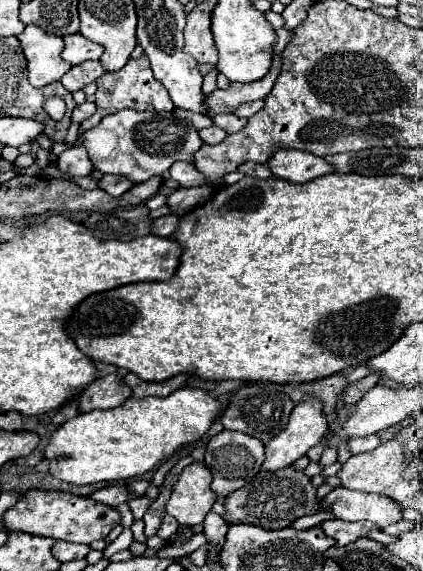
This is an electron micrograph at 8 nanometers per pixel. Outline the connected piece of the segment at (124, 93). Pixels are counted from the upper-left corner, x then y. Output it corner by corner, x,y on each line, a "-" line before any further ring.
141,55
137,59
129,59
127,65
117,71
117,73
105,73
97,79
97,93
95,93
95,105
97,105
97,111
81,123
79,127
79,135
77,139
81,139
81,135
93,127
99,125
99,121
109,115
109,113
115,113
115,111
121,111
121,109
137,109
137,111
173,111
175,105
167,93
167,89
153,77
153,71
151,71
151,65
149,65
149,59
147,55

